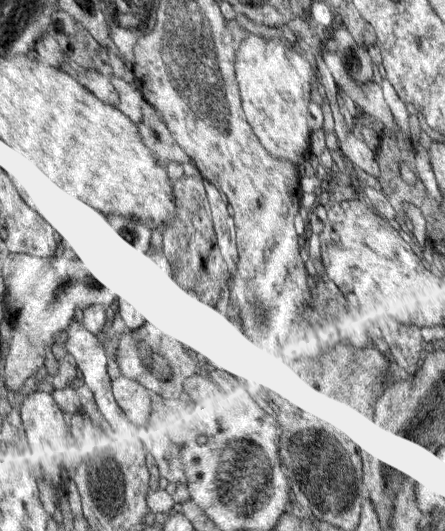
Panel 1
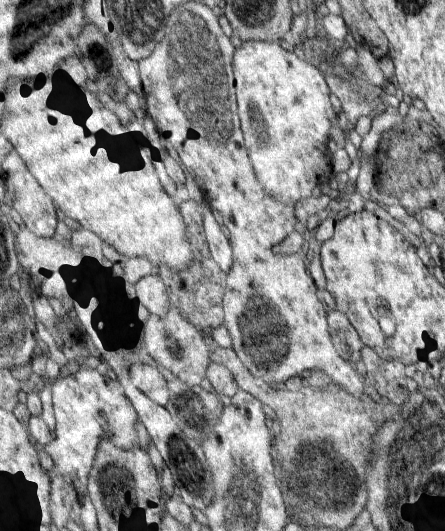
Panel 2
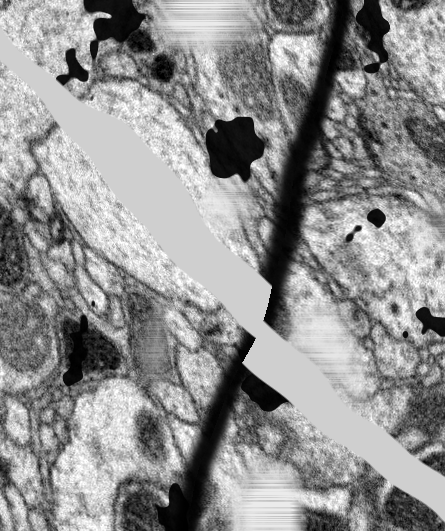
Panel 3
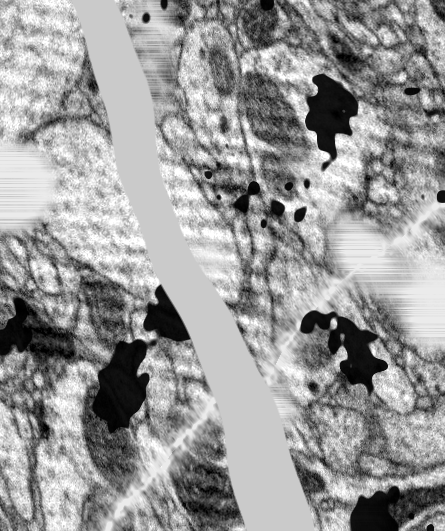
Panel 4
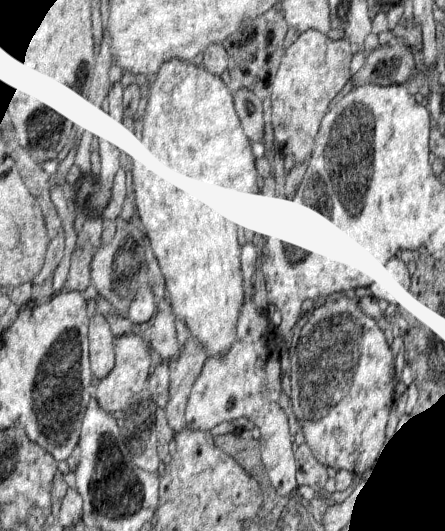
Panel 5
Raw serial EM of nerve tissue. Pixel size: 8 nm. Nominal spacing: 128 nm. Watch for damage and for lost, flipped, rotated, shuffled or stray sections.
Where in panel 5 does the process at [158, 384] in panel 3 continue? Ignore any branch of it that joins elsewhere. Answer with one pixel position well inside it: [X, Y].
[102, 346]

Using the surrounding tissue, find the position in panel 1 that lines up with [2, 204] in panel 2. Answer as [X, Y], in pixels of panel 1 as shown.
[3, 229]

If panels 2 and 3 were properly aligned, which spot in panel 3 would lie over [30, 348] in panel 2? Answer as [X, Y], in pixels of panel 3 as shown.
[43, 364]

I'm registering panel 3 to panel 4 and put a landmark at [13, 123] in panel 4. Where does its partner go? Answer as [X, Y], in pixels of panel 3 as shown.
[42, 124]

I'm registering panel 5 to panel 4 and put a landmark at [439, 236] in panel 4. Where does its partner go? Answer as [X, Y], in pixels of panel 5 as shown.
[391, 354]

